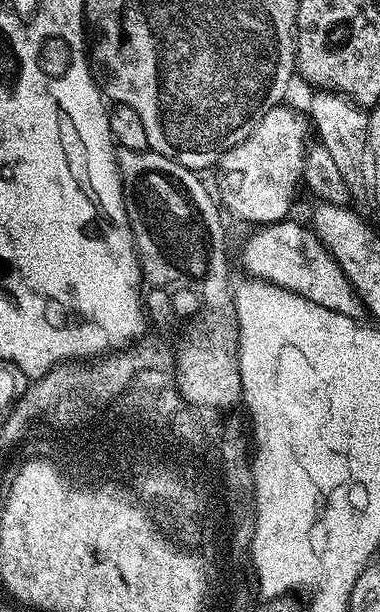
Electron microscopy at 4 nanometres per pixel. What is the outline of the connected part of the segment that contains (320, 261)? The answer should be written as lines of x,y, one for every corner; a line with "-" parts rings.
285,218
259,227
244,244
240,252
240,262
251,279
264,281
282,287
299,295
310,303
328,308
349,318
361,319
364,314
362,301
354,293
343,270
334,257
322,246
313,231

